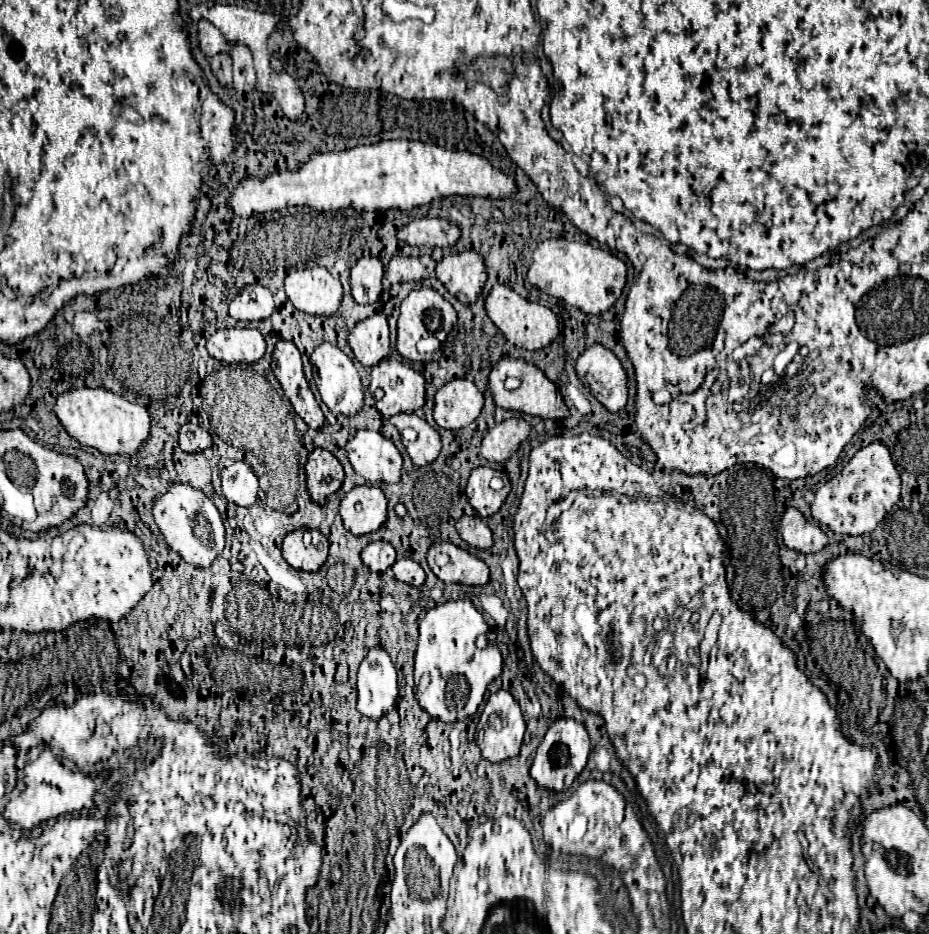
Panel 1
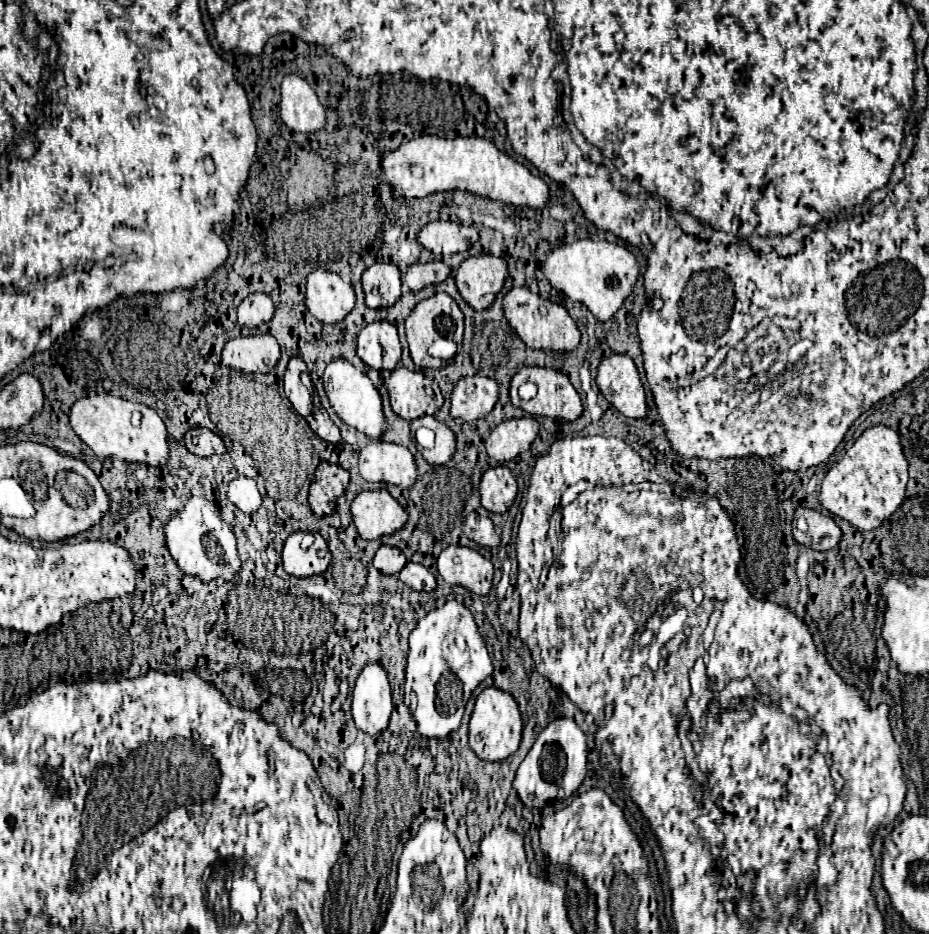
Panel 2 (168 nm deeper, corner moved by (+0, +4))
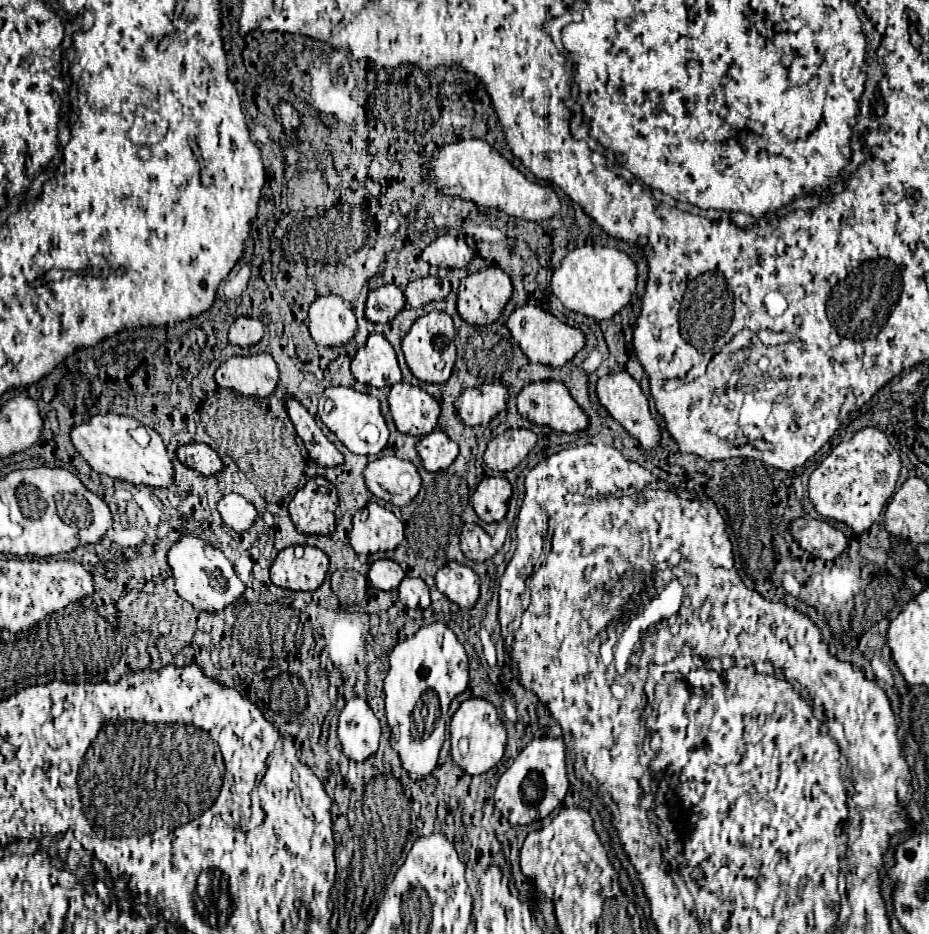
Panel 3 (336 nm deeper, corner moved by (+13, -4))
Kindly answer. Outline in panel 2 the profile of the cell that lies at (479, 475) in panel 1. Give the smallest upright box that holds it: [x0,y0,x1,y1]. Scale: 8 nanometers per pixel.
[480,466,518,514]

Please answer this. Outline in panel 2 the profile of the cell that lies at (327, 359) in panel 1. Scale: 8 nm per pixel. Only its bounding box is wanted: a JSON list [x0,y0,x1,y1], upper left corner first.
[322,358,386,438]

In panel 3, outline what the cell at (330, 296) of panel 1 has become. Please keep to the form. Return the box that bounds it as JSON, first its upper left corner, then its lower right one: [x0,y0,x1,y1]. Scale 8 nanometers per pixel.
[309,296,357,346]

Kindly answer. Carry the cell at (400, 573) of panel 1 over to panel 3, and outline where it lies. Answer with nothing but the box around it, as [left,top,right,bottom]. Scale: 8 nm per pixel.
[399,578,431,608]

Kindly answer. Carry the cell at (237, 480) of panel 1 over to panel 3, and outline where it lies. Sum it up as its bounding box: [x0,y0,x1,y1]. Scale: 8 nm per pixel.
[217,494,257,532]

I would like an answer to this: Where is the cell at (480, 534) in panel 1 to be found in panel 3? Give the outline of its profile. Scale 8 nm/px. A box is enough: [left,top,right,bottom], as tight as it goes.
[461,524,495,562]

